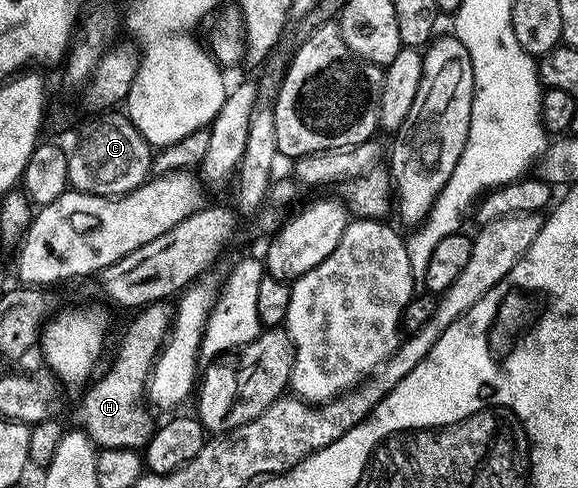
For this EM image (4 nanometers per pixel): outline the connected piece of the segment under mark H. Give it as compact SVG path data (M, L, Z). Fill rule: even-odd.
M165 303L146 305L140 310L134 316L137 318L126 329L121 339L121 346L117 349L117 358L114 359L109 370L88 386L90 389L86 391L85 398L77 409L77 421L81 424L78 426L80 432L87 434L93 444L101 449L141 451L151 439L155 421L149 418L150 410L147 408L149 371L157 362L161 346L169 336L173 314L174 310Z

